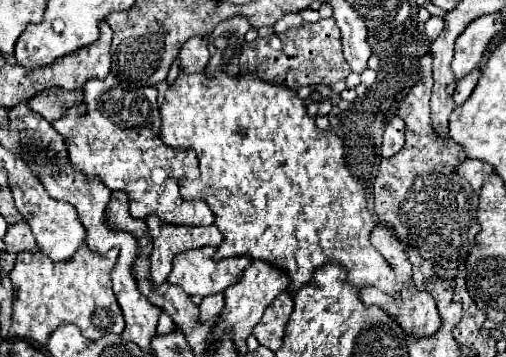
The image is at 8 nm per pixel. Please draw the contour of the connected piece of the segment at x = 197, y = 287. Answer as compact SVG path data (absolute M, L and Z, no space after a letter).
M206 246L206 248L196 248L196 250L186 250L182 254L178 254L174 258L174 266L172 272L168 276L168 284L176 284L180 286L188 296L198 294L198 296L210 296L210 294L218 294L222 290L226 290L228 286L236 284L244 270L250 266L250 258L224 258L224 260L214 260L214 248Z

